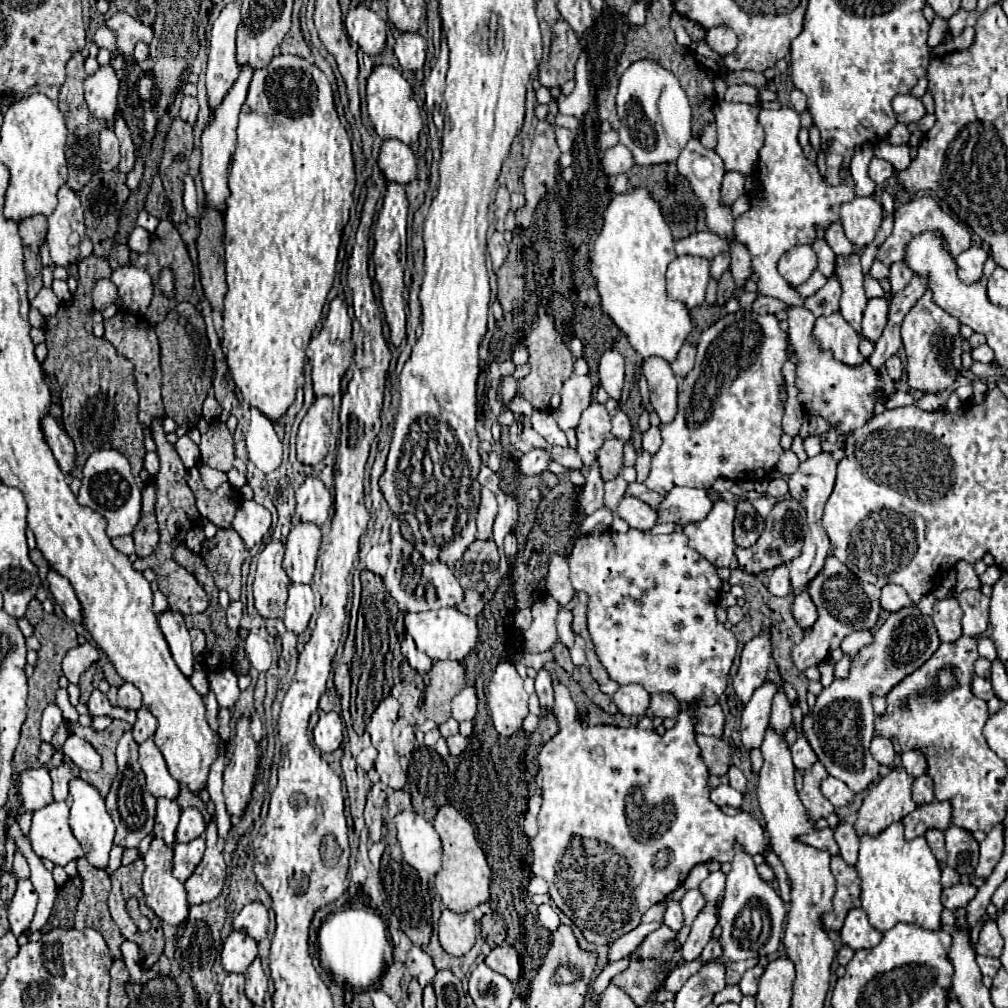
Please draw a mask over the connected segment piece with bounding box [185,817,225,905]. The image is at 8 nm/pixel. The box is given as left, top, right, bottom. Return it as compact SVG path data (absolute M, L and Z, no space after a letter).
M215 817L207 825L205 841L207 841L207 851L201 863L197 865L195 873L185 881L189 905L201 905L205 901L213 901L221 893L225 883L225 861L221 849L217 847L219 837L217 837Z

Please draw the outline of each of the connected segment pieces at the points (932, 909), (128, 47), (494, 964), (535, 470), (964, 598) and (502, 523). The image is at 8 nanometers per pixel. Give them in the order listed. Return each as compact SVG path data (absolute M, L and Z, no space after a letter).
M895 821L879 835L859 837L859 861L855 865L861 877L861 905L869 923L881 933L897 923L915 923L923 929L941 927L941 869L933 857L927 839L917 837L907 841L903 837L903 823Z
M127 13L113 15L111 19L105 21L107 27L111 27L117 33L117 51L111 55L111 63L115 63L115 71L121 71L119 77L123 79L123 69L127 59L131 59L131 51L137 41L151 43L153 39L153 29L143 25L139 19L133 19Z
M501 945L501 947L495 947L487 957L485 957L485 965L491 967L493 971L505 975L509 981L515 981L519 977L519 957L515 953L513 947L509 945Z
M531 449L529 453L525 453L525 455L521 455L517 459L519 469L525 475L539 475L539 473L543 473L549 467L549 461L551 461L551 455L547 453L547 449Z
M965 589L957 601L963 609L963 633L971 637L983 635L989 623L989 597L979 589Z
M497 491L497 501L499 501L499 513L497 513L495 527L493 527L493 539L497 547L501 547L505 535L511 533L519 523L519 503L515 497L503 491Z

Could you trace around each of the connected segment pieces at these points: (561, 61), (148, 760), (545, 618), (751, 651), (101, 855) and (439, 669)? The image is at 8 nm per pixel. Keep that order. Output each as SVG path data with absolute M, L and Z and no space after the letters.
M559 19L553 25L553 41L551 41L551 53L547 61L549 79L541 79L541 85L545 87L561 87L565 81L575 77L575 63L581 55L581 45L577 35L571 31L571 27Z
M151 737L139 747L139 763L147 777L147 789L153 797L175 799L179 795L179 783L169 775L165 759Z
M543 597L531 607L531 611L533 623L523 633L523 651L525 653L549 651L557 641L555 617L559 613L559 603L553 597Z
M765 631L761 637L751 639L743 647L741 665L733 679L735 695L743 705L747 705L755 689L765 683L769 663L771 663L771 641L769 641L769 633Z
M73 777L69 781L69 793L73 797L73 805L71 805L71 813L69 813L71 831L73 831L75 839L81 843L89 863L97 869L107 869L109 851L113 847L113 837L115 837L115 825L105 809L105 801L99 797L99 791L95 787L91 787L89 783L85 783L79 777Z
M435 661L427 673L427 679L427 695L433 695L433 705L427 717L441 725L451 717L449 703L453 695L457 695L465 685L465 669L459 661Z

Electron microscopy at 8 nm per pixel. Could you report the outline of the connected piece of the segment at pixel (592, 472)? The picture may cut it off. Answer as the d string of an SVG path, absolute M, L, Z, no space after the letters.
M597 463L591 465L587 471L587 481L581 489L579 495L580 508L585 511L585 515L593 515L597 509L603 507L603 479L599 475Z

